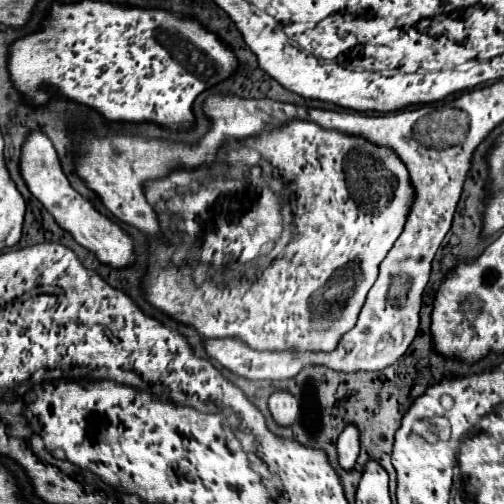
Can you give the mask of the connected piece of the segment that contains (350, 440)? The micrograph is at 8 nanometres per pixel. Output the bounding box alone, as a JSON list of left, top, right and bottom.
[338,426,360,472]

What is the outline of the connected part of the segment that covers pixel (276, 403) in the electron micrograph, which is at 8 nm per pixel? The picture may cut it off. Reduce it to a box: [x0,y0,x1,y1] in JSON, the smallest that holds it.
[268,392,300,428]

